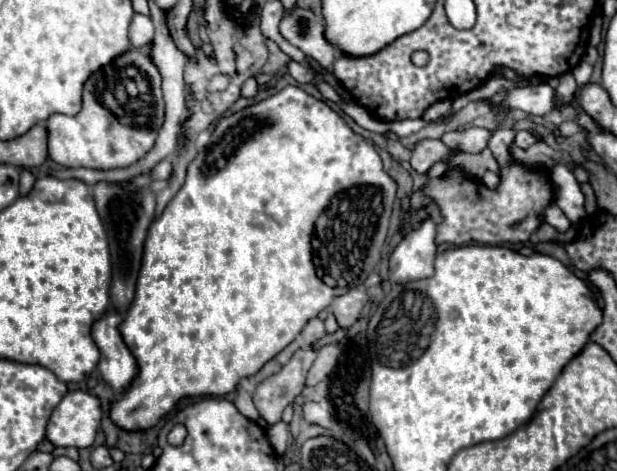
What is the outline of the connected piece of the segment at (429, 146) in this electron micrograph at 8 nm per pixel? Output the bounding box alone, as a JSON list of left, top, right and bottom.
[411,139,449,173]

